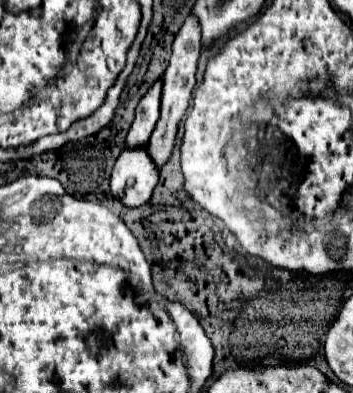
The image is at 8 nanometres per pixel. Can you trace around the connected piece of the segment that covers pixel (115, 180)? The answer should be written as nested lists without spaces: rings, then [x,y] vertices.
[[[145,148],[123,150],[111,172],[111,194],[123,206],[139,208],[149,202],[157,180],[157,168]]]

